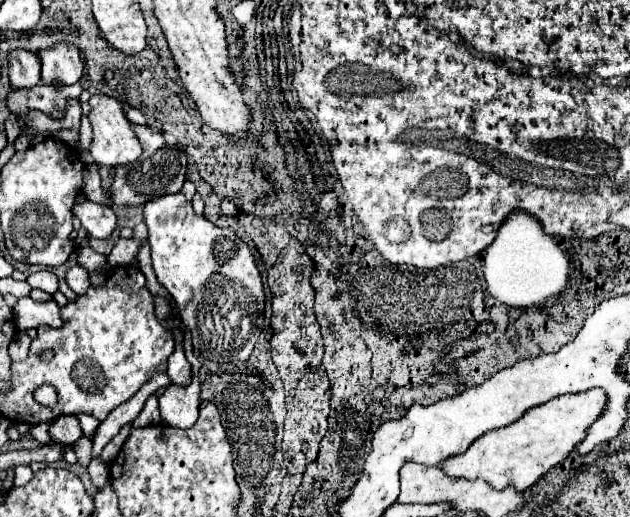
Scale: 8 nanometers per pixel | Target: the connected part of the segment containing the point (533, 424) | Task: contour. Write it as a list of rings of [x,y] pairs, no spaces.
[[[600,388],[586,390],[582,394],[558,396],[546,404],[530,408],[530,412],[526,412],[514,424],[482,434],[464,454],[446,458],[440,468],[452,478],[484,480],[496,490],[514,486],[518,492],[524,492],[552,466],[560,464],[576,444],[582,442],[586,428],[598,418],[604,404],[606,396]]]

